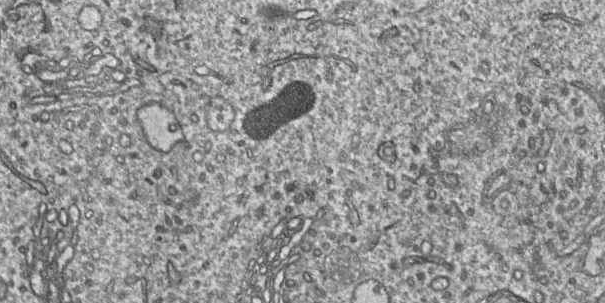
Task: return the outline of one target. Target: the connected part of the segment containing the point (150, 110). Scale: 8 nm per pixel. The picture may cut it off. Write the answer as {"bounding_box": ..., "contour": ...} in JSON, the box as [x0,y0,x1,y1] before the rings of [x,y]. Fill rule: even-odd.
{"bounding_box":[140,103,182,150],"contour":[[[150,103],[140,110],[142,126],[149,140],[161,150],[172,149],[182,139],[174,113],[160,103]]]}

